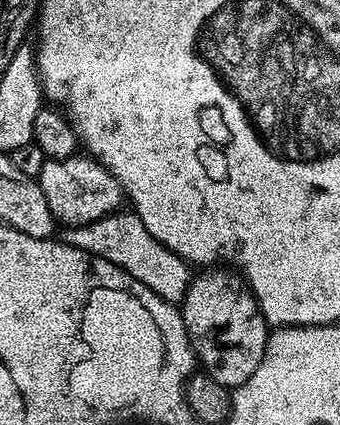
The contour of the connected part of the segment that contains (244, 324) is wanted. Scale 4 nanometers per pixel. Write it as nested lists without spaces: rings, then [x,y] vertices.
[[[219,271],[204,272],[207,273],[204,277],[196,276],[192,280],[181,302],[181,325],[189,338],[194,356],[207,368],[206,375],[222,385],[238,387],[247,382],[253,371],[257,371],[265,351],[269,326],[260,313],[254,296],[248,295],[242,288],[235,289],[234,283],[225,274],[215,272]]]

